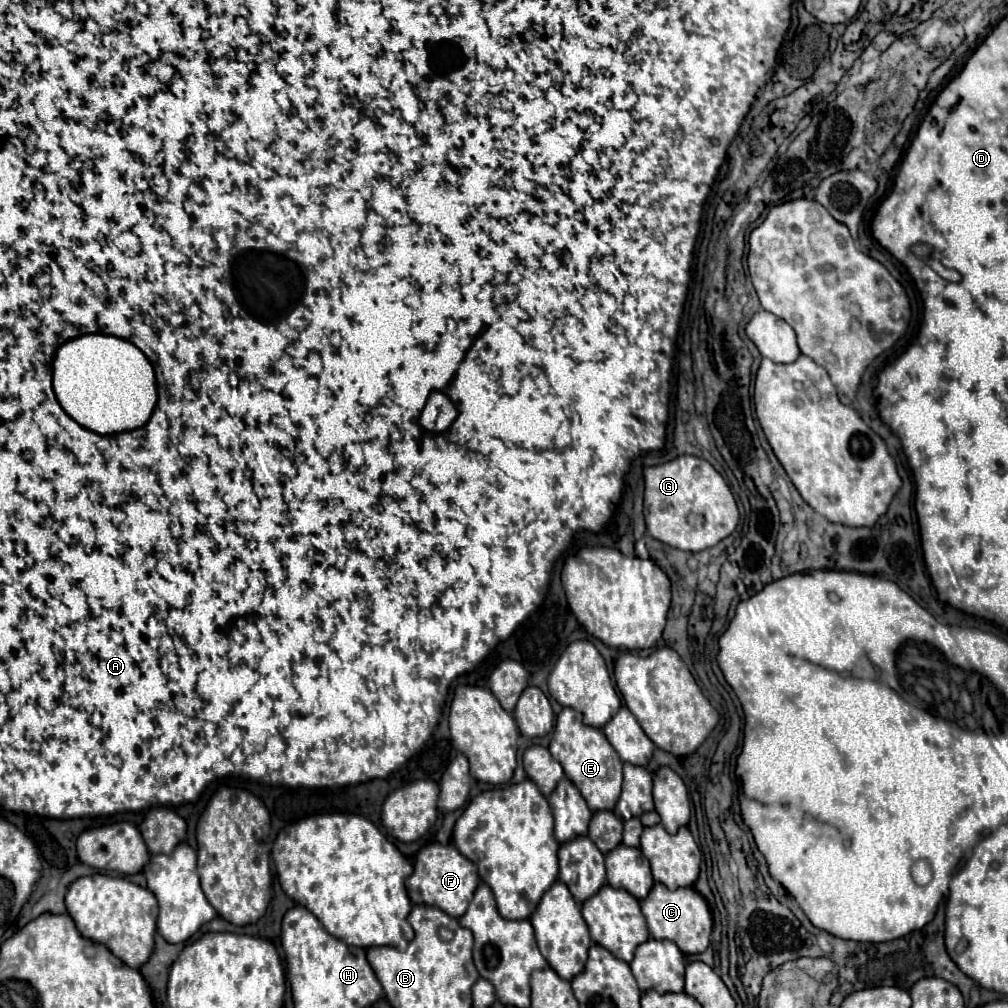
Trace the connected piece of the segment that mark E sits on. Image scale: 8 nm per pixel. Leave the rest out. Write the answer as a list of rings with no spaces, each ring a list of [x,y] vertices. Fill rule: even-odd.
[[[565,707],[557,717],[549,751],[555,759],[559,759],[561,767],[565,769],[565,777],[571,779],[575,787],[579,787],[591,811],[613,811],[619,799],[623,763],[601,729],[587,727],[575,709]]]

